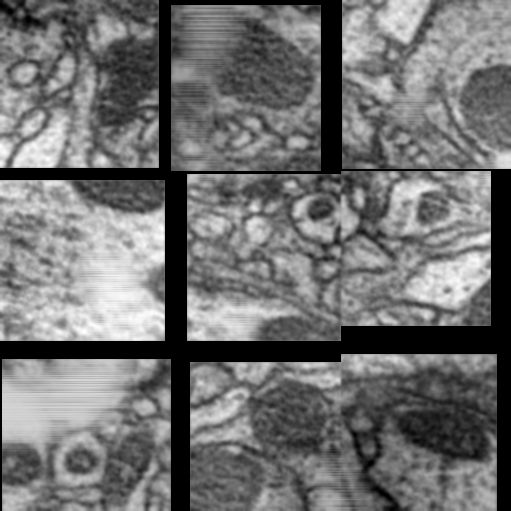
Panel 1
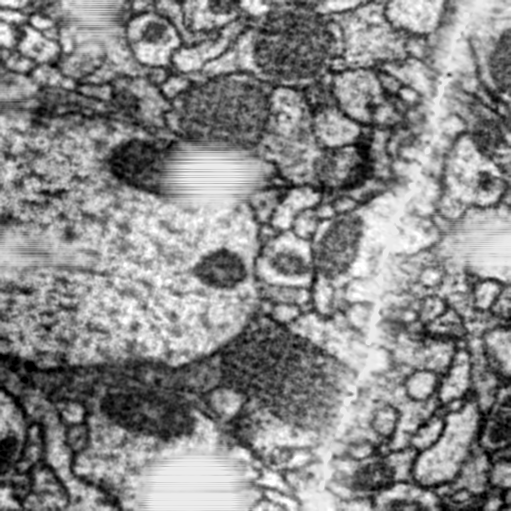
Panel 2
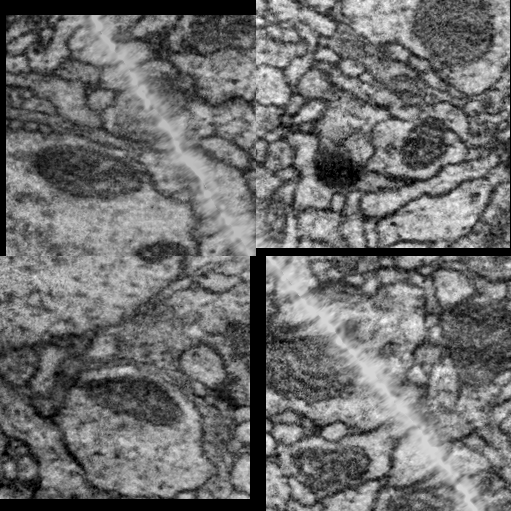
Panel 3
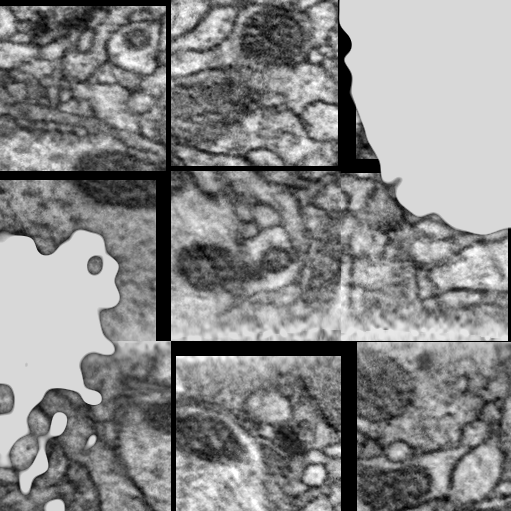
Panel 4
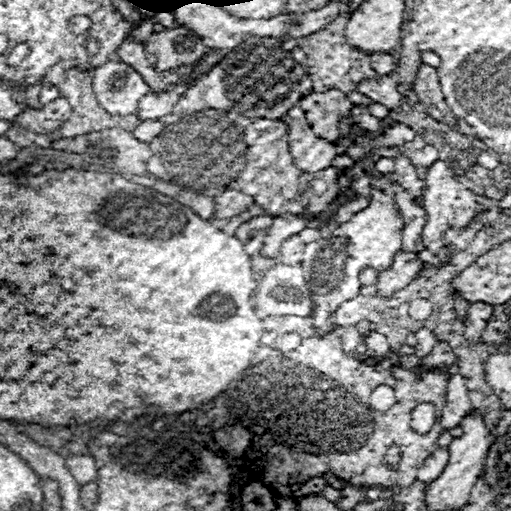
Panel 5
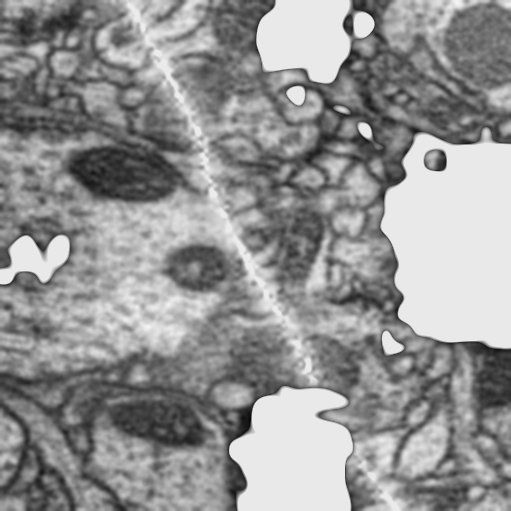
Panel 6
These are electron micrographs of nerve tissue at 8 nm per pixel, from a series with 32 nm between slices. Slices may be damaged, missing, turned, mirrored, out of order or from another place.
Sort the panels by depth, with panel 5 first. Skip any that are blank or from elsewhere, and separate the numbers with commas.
5, 2, 1, 6, 4, 3

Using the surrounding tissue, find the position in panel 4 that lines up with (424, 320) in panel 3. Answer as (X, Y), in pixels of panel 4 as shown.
(499, 353)

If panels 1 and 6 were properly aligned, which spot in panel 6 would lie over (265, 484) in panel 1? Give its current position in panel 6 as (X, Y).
(233, 91)

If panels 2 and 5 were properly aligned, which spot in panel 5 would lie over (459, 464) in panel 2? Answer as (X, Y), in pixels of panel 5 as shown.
(470, 491)

